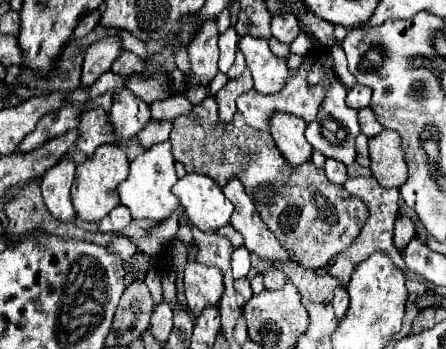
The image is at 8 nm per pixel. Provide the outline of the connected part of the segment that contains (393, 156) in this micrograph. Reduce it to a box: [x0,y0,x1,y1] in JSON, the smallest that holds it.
[369,131,407,189]

